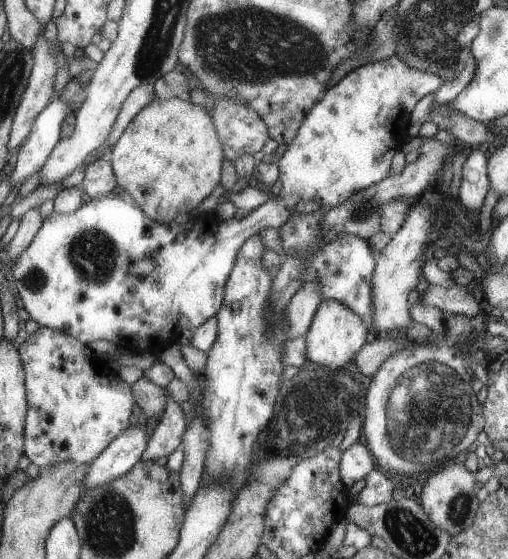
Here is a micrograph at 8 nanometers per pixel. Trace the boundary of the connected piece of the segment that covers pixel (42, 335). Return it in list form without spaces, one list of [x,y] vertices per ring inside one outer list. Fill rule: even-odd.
[[[40,327],[35,334],[18,343],[21,363],[25,369],[24,454],[38,468],[52,467],[66,461],[88,463],[101,454],[125,428],[128,428],[130,408],[136,402],[129,384],[103,360],[99,353],[59,330]]]

